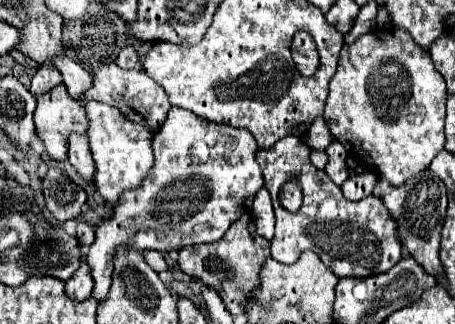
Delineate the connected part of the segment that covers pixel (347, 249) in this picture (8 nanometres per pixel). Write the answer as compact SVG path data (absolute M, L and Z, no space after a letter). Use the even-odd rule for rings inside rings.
M299 137L279 139L269 149L259 149L255 159L263 169L265 189L271 193L275 209L275 235L271 239L271 257L281 263L293 263L305 249L311 249L337 277L367 277L389 271L401 259L401 243L395 231L395 221L389 217L387 207L377 197L349 201L343 197L325 171L309 161L311 149ZM297 179L303 189L303 205L297 213L289 213L281 201L281 187Z

